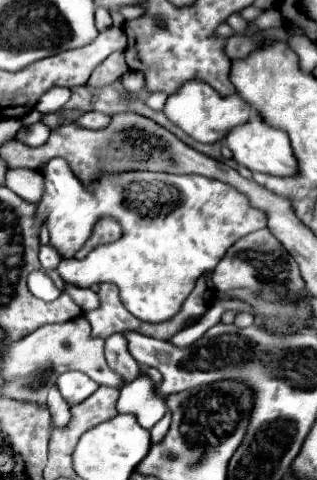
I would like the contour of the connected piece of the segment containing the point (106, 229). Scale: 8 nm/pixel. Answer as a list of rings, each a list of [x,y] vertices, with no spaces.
[[[101,218],[97,224],[95,224],[95,230],[93,230],[93,236],[85,242],[85,246],[75,254],[75,258],[85,258],[93,248],[97,248],[99,244],[109,244],[109,242],[115,242],[117,238],[121,238],[121,226],[117,220],[113,218]]]

